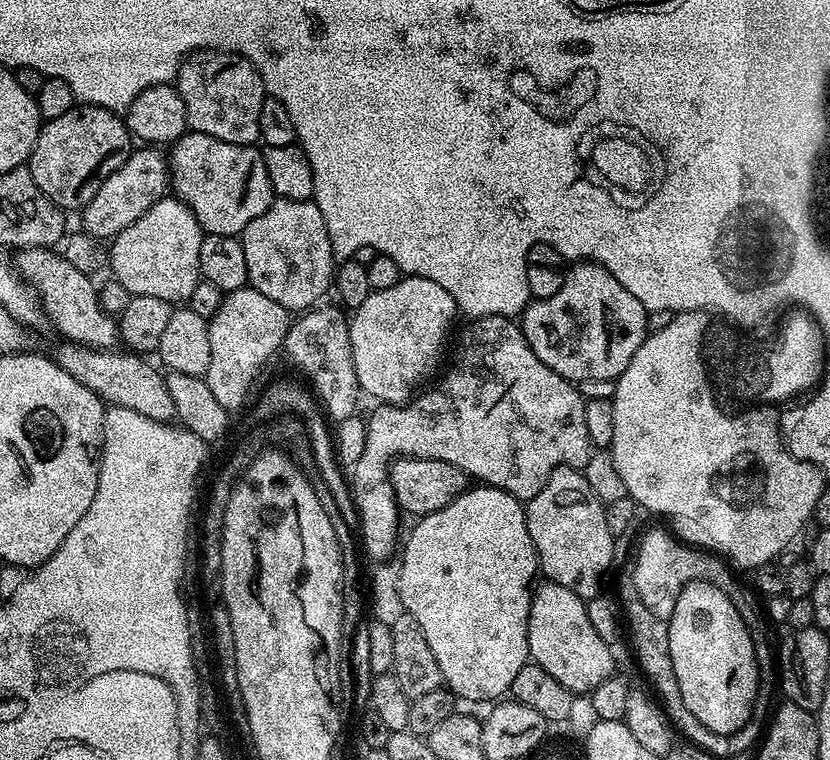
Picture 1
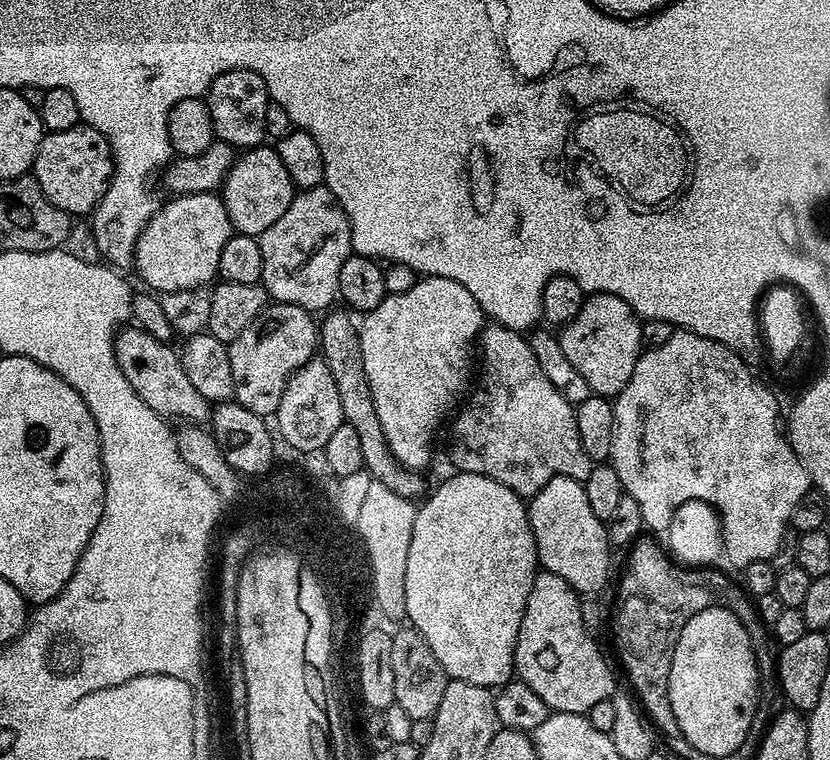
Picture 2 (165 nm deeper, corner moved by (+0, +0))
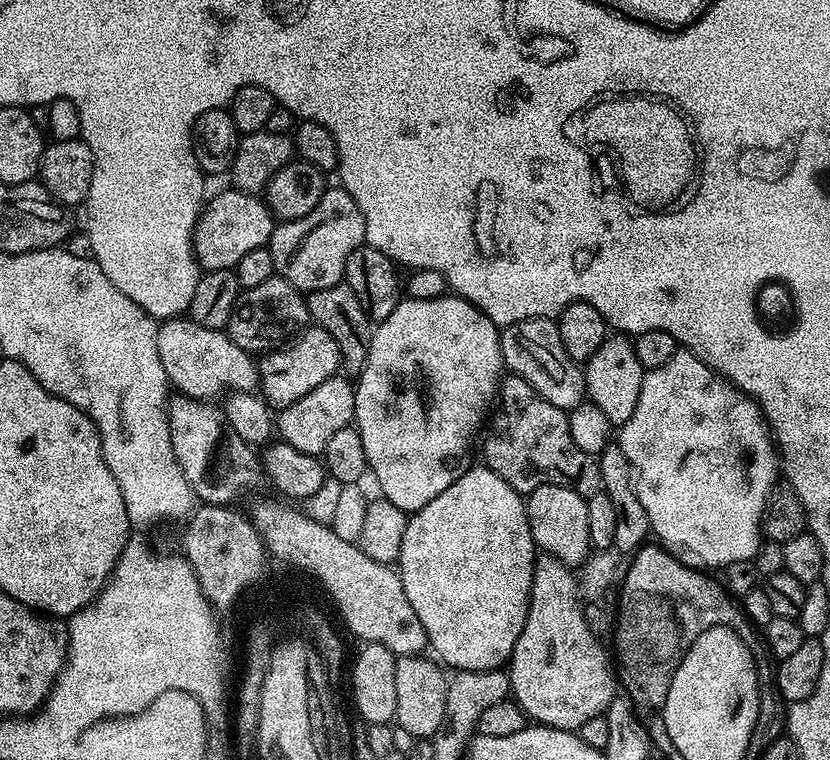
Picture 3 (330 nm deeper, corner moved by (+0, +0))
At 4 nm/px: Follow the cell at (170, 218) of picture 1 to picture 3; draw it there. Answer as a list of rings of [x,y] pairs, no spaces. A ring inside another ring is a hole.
[[[227,190],[220,192],[216,197],[209,199],[205,203],[202,211],[199,213],[196,221],[196,230],[194,233],[194,255],[197,265],[204,272],[213,272],[214,270],[235,269],[238,262],[242,262],[245,254],[250,254],[250,250],[258,250],[265,247],[272,236],[274,227],[274,217],[267,203],[259,195],[250,192],[238,192]]]

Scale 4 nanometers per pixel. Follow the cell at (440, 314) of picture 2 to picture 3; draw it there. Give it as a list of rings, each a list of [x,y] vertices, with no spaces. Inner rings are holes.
[[[445,294],[438,298],[422,298],[421,300],[401,299],[395,310],[385,320],[379,321],[375,325],[372,341],[368,347],[366,366],[354,384],[356,389],[354,427],[362,438],[362,450],[366,450],[368,466],[378,474],[383,499],[393,503],[401,511],[411,514],[422,506],[426,506],[426,502],[438,498],[438,494],[442,494],[442,490],[446,490],[446,486],[450,486],[466,471],[466,465],[469,463],[469,461],[467,462],[467,452],[472,448],[472,439],[475,438],[476,431],[478,431],[477,436],[481,431],[482,425],[497,399],[498,389],[502,383],[504,359],[500,353],[500,333],[501,329],[489,316],[482,314],[482,310],[478,310],[471,302],[463,300],[455,294]]]

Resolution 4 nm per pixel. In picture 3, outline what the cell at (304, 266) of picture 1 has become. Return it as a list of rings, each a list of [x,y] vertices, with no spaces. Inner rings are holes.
[[[343,186],[335,187],[325,187],[318,206],[314,206],[314,210],[310,210],[310,214],[297,220],[277,223],[273,227],[272,236],[266,245],[272,251],[276,267],[275,275],[293,284],[302,294],[314,290],[326,290],[330,286],[341,283],[346,270],[346,258],[350,258],[350,254],[354,254],[354,250],[358,250],[358,246],[365,243],[366,226],[362,218],[362,210],[358,210],[358,202],[354,202],[354,198],[350,198],[350,194]]]

